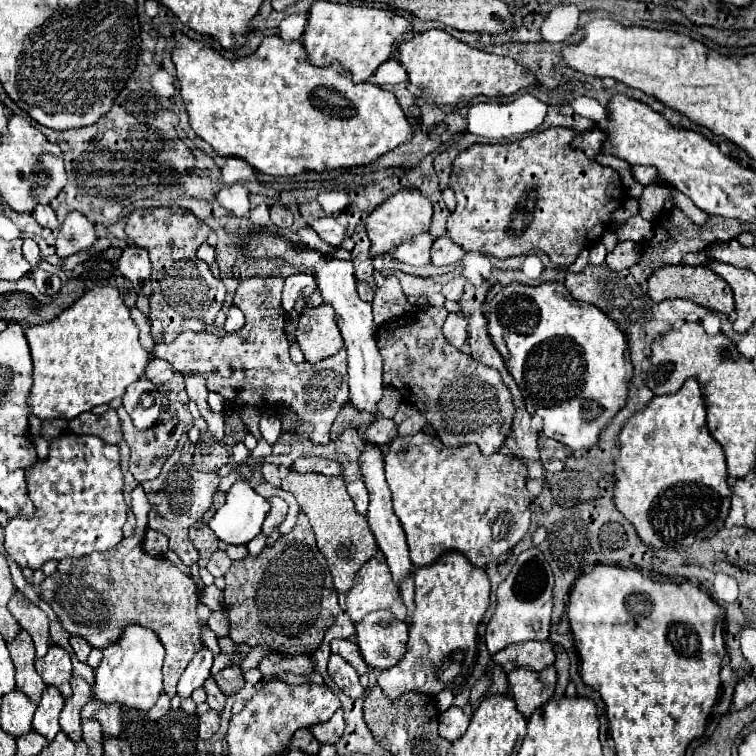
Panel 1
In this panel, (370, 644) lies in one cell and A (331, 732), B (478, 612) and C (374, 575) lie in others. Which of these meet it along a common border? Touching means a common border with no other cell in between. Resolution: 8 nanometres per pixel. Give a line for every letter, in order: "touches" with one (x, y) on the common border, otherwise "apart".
A: apart
B: touches (403, 653)
C: touches (382, 609)

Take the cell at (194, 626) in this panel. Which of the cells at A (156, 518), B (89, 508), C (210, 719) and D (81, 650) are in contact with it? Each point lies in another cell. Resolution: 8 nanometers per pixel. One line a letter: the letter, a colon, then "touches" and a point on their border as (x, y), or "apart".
A: touches (149, 503)
B: touches (92, 552)
C: apart
D: touches (84, 639)

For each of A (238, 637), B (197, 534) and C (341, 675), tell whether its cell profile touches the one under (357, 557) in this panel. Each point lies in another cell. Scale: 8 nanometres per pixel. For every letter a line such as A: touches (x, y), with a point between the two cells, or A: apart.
A: touches (319, 551)
B: apart
C: apart

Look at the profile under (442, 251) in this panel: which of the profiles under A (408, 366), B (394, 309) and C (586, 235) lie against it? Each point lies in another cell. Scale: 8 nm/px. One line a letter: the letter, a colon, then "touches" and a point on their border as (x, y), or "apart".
A: apart
B: apart
C: touches (456, 243)

